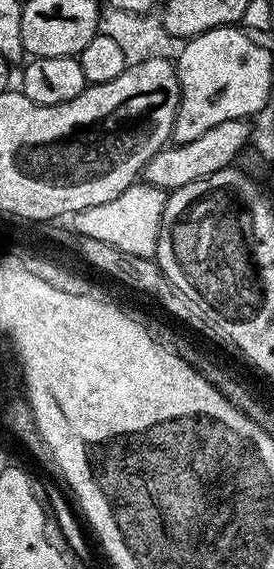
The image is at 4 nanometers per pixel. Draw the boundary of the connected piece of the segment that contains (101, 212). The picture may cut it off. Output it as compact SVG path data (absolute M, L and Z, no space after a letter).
M136 182L112 202L76 212L71 220L71 228L78 234L111 243L112 246L129 254L152 257L156 250L156 242L159 241L160 220L163 217L166 197L164 189Z

